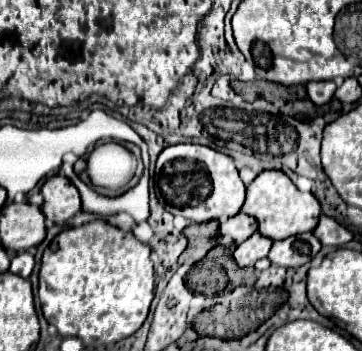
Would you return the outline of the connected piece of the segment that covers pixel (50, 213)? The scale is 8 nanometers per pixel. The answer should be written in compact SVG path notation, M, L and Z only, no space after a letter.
M64 174L50 176L42 184L42 196L42 214L52 222L64 222L82 208L76 186Z

